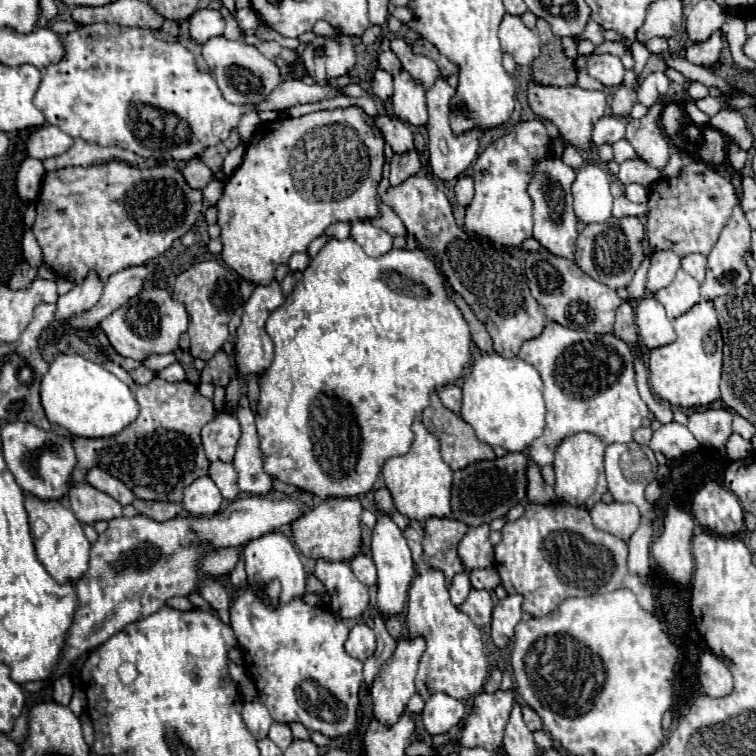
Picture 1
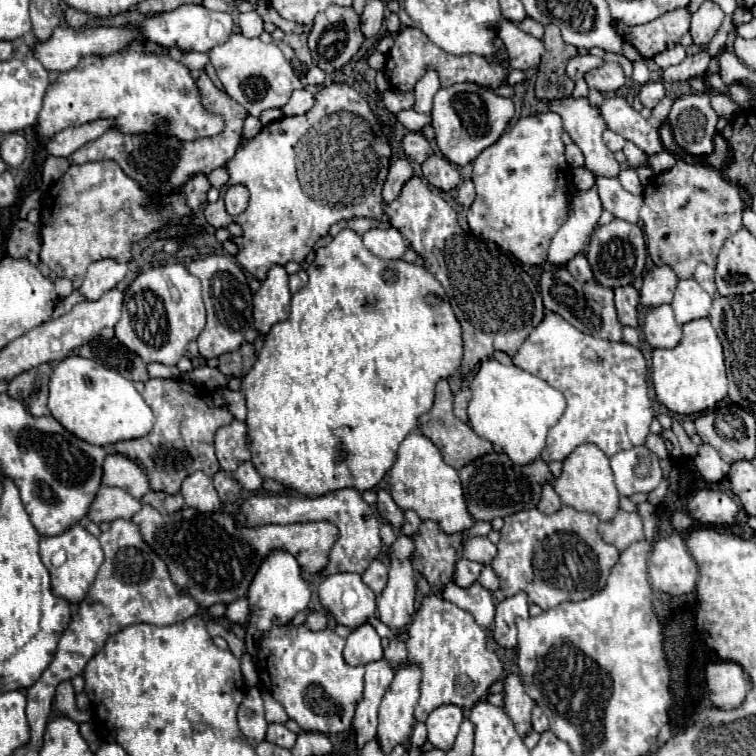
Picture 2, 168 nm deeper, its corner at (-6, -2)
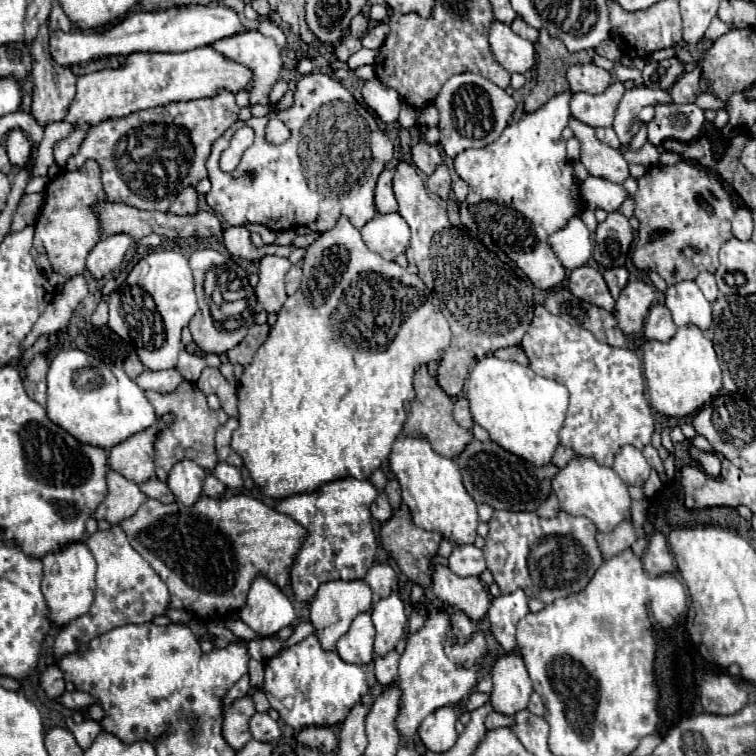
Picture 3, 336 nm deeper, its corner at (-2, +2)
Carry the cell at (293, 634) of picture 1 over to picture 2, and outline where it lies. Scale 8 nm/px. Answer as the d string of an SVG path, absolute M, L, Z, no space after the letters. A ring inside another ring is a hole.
M272 626L260 640L258 674L272 698L284 706L288 718L296 720L302 730L338 734L352 724L354 710L362 700L364 666L348 666L344 662L344 642L328 628L312 632L306 626Z

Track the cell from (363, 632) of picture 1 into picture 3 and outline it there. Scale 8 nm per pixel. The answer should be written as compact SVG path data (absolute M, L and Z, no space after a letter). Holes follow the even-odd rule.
M362 612L354 618L350 630L336 642L336 652L350 664L370 664L374 658L374 624L370 612Z

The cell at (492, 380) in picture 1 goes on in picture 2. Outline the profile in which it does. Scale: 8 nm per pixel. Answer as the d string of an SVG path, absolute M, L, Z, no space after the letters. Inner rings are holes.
M496 358L482 362L478 374L470 382L472 400L468 406L470 426L478 436L500 446L504 454L518 464L534 462L546 446L548 430L560 420L566 398L538 376L518 366L504 366Z

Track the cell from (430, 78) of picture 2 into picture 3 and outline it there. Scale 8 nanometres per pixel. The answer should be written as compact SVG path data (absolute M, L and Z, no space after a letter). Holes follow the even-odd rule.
M404 102L404 104L402 104L402 110L400 110L398 122L400 122L400 126L404 126L404 128L414 126L414 124L416 124L416 110L414 110L414 106L410 106L408 102Z

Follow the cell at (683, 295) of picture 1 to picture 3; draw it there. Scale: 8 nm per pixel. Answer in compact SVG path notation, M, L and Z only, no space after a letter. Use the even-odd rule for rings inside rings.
M686 280L668 286L666 290L666 306L672 312L676 326L696 324L700 330L706 330L712 322L712 308L710 302L704 298L702 290Z

